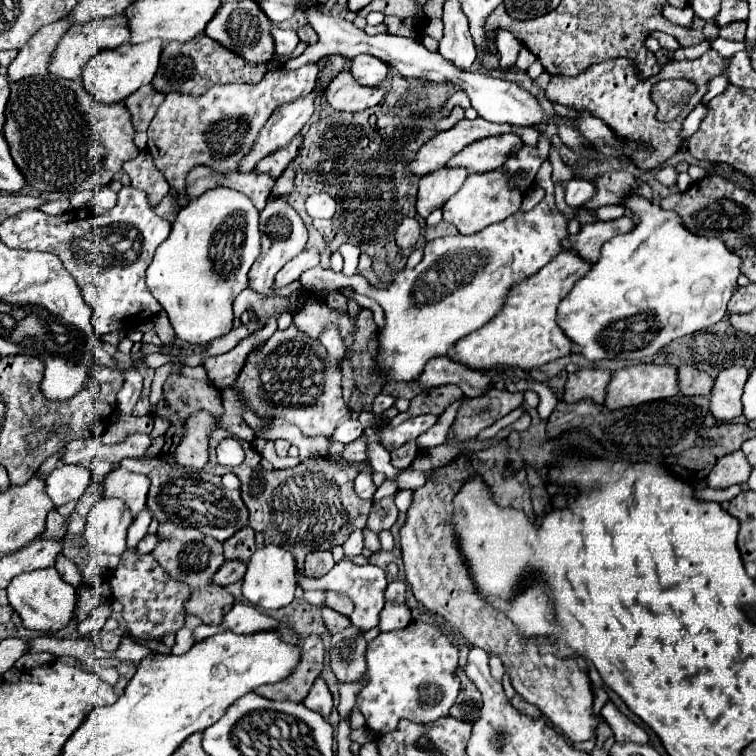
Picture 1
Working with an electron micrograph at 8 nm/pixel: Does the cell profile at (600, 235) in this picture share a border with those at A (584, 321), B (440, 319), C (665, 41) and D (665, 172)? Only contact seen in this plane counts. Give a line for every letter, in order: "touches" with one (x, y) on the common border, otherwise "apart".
A: touches (610, 239)
B: touches (564, 241)
C: apart
D: apart

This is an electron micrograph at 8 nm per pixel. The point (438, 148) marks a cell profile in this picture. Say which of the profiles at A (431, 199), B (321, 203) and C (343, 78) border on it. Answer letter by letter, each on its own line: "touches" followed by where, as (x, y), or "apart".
A: touches (433, 171)
B: apart
C: apart

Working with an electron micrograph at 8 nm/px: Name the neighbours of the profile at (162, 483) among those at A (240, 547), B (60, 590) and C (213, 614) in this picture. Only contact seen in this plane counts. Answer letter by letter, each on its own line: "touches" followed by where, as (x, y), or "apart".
A: touches (235, 532)
B: apart
C: touches (194, 528)

